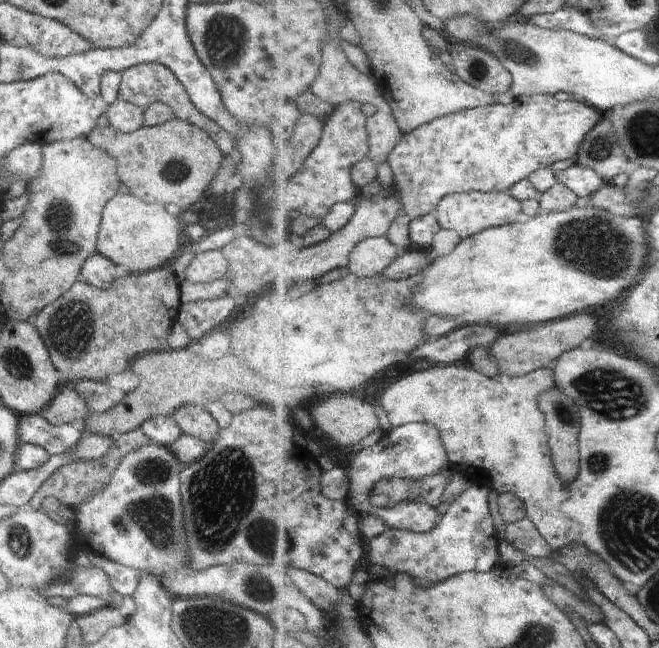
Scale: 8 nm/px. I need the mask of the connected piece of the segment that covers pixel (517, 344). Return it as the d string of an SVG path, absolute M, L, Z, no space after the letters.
M577 314L549 323L532 326L531 330L520 330L512 334L503 333L489 352L500 366L501 372L510 376L524 375L538 368L557 367L557 362L568 351L580 348L584 340L590 340L598 330L598 320L592 314Z

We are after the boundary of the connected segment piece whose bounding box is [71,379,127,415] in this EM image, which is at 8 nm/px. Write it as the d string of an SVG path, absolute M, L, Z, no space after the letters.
M84 379L71 384L89 406L92 414L102 414L114 408L127 395L122 389L114 388L105 381Z

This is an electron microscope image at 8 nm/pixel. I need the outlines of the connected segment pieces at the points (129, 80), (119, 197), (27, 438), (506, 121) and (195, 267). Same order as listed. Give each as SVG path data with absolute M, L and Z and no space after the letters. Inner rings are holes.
M140 63L121 73L121 85L118 93L118 101L126 101L141 109L145 109L148 105L163 102L170 107L170 110L176 117L193 124L198 127L202 132L206 132L208 136L216 143L216 146L223 152L225 156L236 155L236 146L231 136L227 134L223 128L220 128L213 120L210 120L206 115L203 115L189 99L188 93L183 89L182 84L178 82L178 79L172 71L163 64L160 63Z
M118 192L102 209L96 250L98 254L109 258L116 265L126 264L131 273L159 269L162 266L169 266L178 257L185 241L182 229L182 221L170 216L162 204L156 204L156 202L148 204L132 193Z
M41 414L18 415L18 436L22 443L34 443L45 448L50 455L71 453L71 448L78 444L82 428L78 425L50 424Z
M545 94L532 96L532 102L516 100L514 104L496 104L488 108L470 109L462 114L446 116L403 136L402 142L394 149L388 160L394 172L394 188L401 194L404 212L412 218L436 213L437 208L441 206L440 202L448 194L472 192L472 190L510 192L516 182L530 178L532 172L552 166L560 160L572 160L579 156L586 136L603 118L600 109L592 108L592 105L578 98L570 102L560 102L554 95Z
M206 251L194 255L185 270L185 278L194 284L206 284L226 276L228 261L222 251Z

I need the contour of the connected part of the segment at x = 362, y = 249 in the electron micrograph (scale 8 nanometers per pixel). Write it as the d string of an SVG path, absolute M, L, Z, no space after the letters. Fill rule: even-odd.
M388 237L363 240L353 252L349 269L359 277L375 277L383 272L400 255L400 248Z

